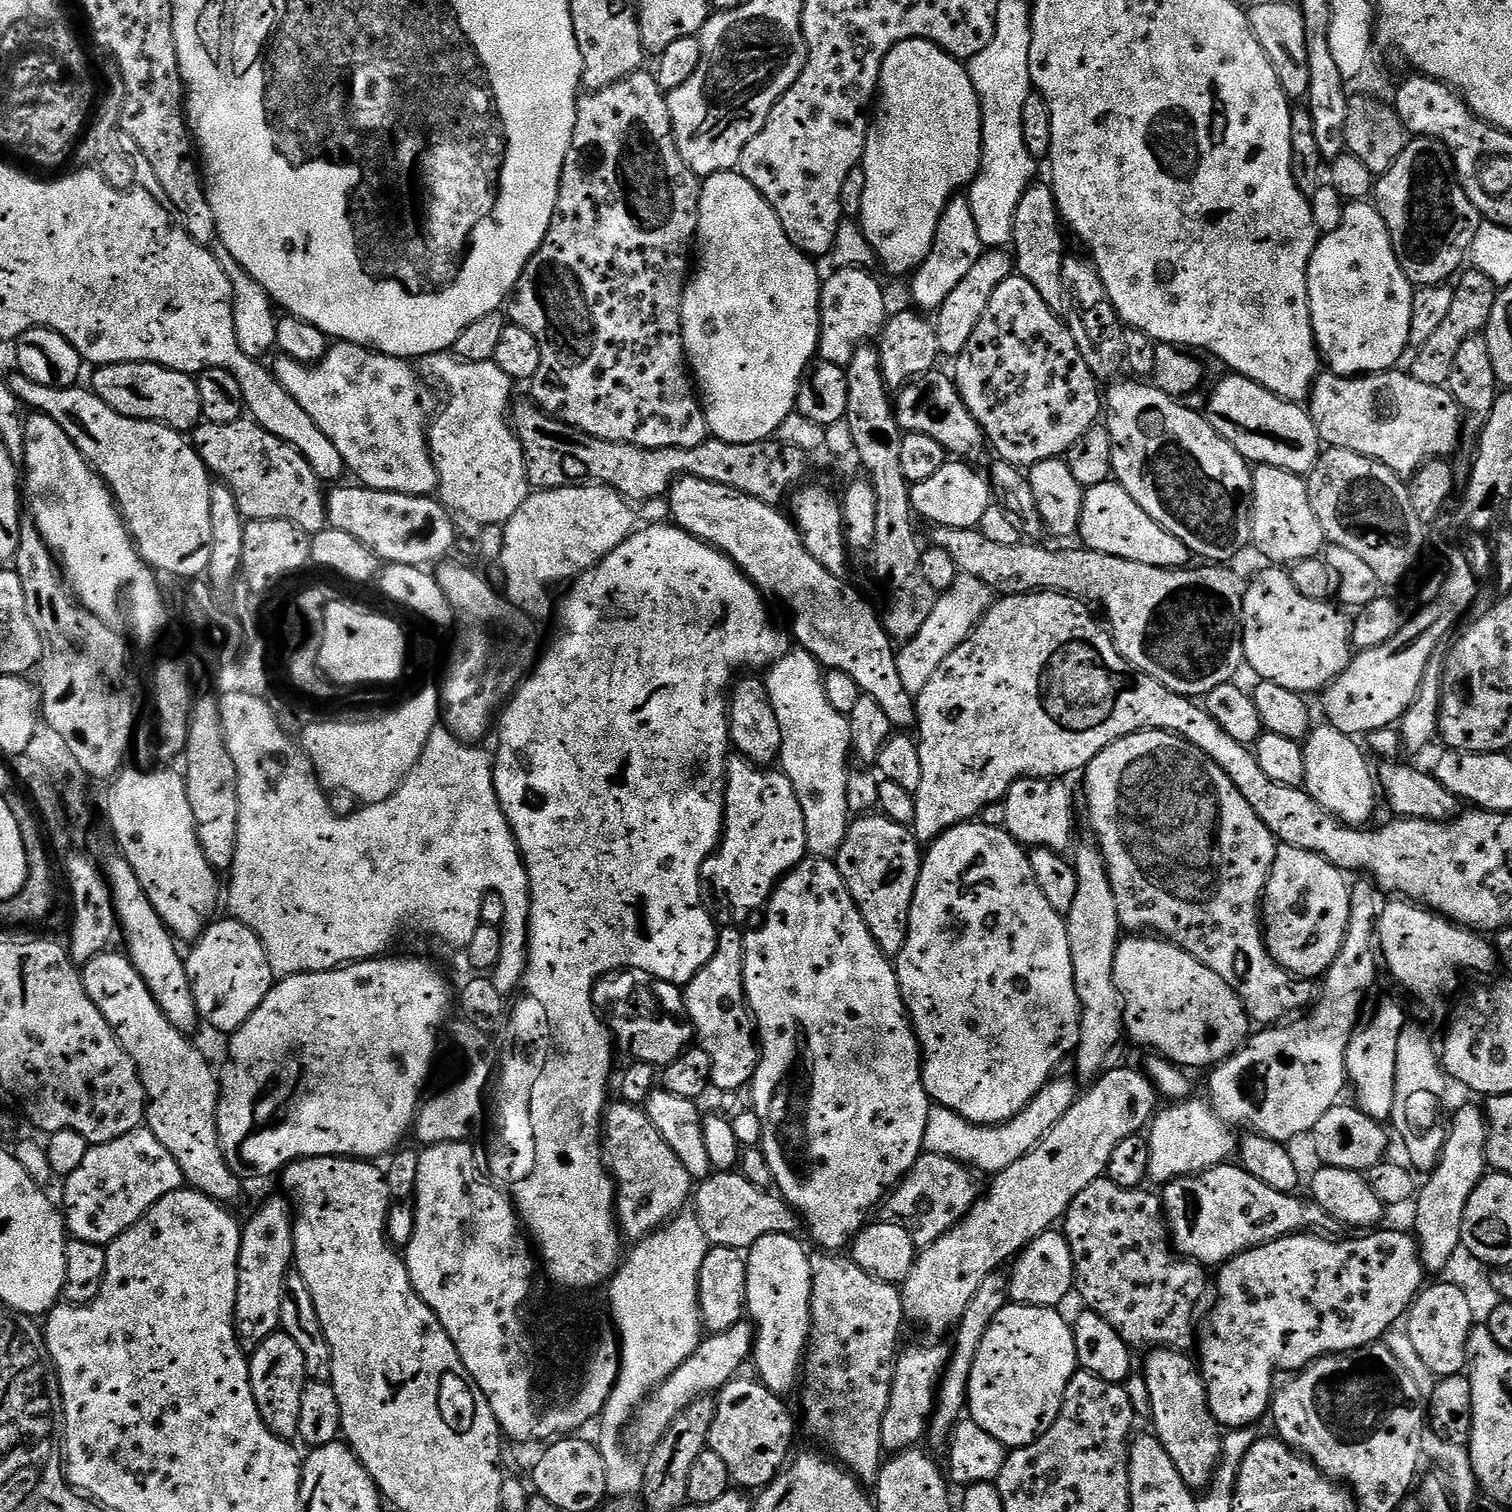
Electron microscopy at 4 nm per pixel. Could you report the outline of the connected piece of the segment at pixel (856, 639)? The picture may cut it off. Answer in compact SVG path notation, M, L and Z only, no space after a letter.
M681 476L675 480L666 493L666 499L671 523L704 544L725 552L761 593L769 597L777 596L792 611L795 643L809 652L820 663L821 669L841 671L852 678L863 695L872 696L874 702L878 702L878 706L886 710L886 718L890 718L893 729L908 730L908 727L916 724L914 698L906 690L906 686L902 686L902 678L898 678L897 649L884 628L881 613L877 609L875 612L871 602L858 589L851 588L847 579L830 574L830 570L826 570L826 566L822 566L822 562L818 562L818 558L814 558L814 554L806 550L795 523L787 515L784 517L779 512L779 507L730 486L722 486L718 482L710 482L697 476Z

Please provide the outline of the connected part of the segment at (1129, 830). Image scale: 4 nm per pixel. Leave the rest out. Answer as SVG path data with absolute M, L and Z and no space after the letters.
M1143 728L1141 732L1134 734L1126 734L1126 738L1118 738L1118 742L1112 742L1110 746L1106 746L1106 750L1102 750L1102 754L1098 754L1088 767L1083 769L1084 776L1084 800L1088 803L1088 824L1092 827L1092 832L1096 835L1095 843L1098 845L1099 851L1104 857L1104 863L1108 870L1108 877L1112 883L1114 890L1114 898L1118 902L1118 918L1120 919L1121 929L1127 930L1132 934L1155 934L1157 937L1163 938L1169 944L1176 944L1182 950L1186 950L1186 954L1190 954L1198 962L1202 962L1202 966L1206 966L1210 970L1214 970L1214 974L1218 974L1218 978L1222 978L1222 982L1226 982L1226 986L1230 986L1230 990L1234 990L1234 994L1242 1002L1242 1006L1248 1012L1249 1021L1260 1023L1260 1026L1276 1026L1285 1018L1291 1017L1293 1014L1299 1013L1301 1010L1307 1009L1313 1003L1314 992L1312 996L1313 981L1308 978L1293 976L1291 972L1287 972L1277 960L1268 953L1268 948L1264 944L1264 929L1262 927L1262 901L1264 899L1264 887L1268 885L1268 875L1272 873L1272 867L1276 861L1276 850L1278 841L1276 835L1269 830L1266 822L1262 822L1262 818L1258 818L1258 814L1254 814L1254 806L1250 806L1250 802L1246 802L1246 798L1242 798L1242 794L1238 794L1238 786L1234 786L1234 782L1230 782L1230 778L1226 778L1226 774L1222 774L1222 770L1215 762L1212 761L1202 750L1198 750L1198 746L1194 746L1189 740L1184 740L1177 736L1175 732L1163 732L1157 728Z

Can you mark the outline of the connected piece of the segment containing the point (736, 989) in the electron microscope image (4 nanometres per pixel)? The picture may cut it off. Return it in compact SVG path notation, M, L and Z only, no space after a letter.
M736 928L719 929L716 937L714 958L698 970L698 974L683 989L684 1010L687 1023L690 1025L698 1046L710 1056L712 1063L713 1089L720 1092L736 1092L739 1088L747 1089L752 1083L752 1075L756 1072L756 1064L760 1060L758 1037L754 1031L754 1021L748 1010L748 1002L744 999L744 938L745 933Z

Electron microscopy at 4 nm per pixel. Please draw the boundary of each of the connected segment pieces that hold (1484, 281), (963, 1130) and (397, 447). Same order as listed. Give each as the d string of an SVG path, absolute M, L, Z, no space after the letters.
M1475 270L1468 271L1459 277L1460 284L1455 285L1454 306L1450 306L1450 314L1446 322L1438 326L1438 330L1424 345L1415 349L1416 357L1412 360L1410 375L1418 378L1418 382L1445 387L1451 376L1451 370L1454 369L1454 358L1457 357L1462 344L1477 334L1483 333L1488 327L1488 319L1494 310L1494 302L1498 295L1498 286L1490 278L1486 278L1486 274Z
M1055 1079L1049 1081L1039 1093L1027 1104L1023 1112L1005 1124L985 1126L983 1124L971 1124L966 1118L954 1114L949 1108L933 1107L928 1113L926 1122L926 1134L924 1135L924 1147L927 1151L939 1156L949 1156L967 1164L973 1170L981 1173L995 1174L1008 1168L1018 1158L1031 1152L1043 1139L1045 1133L1056 1125L1069 1110L1069 1106L1075 1099L1072 1085Z
M345 340L333 343L316 363L304 364L283 354L277 357L274 363L277 382L302 410L306 410L306 414L310 414L310 418L314 418L314 426L334 442L338 454L342 454L345 469L353 472L363 487L411 496L432 496L439 489L438 474L428 449L428 430L430 421L437 415L438 400L436 404L433 385L422 378L409 361Z

